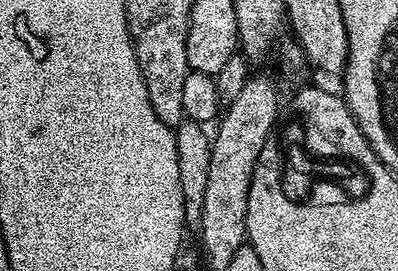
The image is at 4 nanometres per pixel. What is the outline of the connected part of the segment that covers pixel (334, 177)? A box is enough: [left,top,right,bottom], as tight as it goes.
[268,98,372,205]

